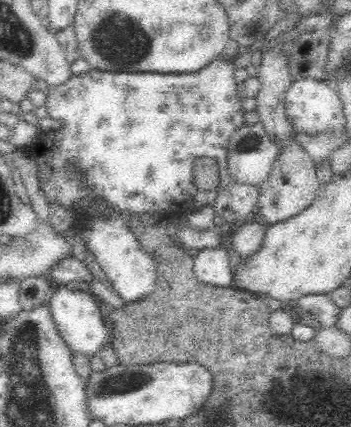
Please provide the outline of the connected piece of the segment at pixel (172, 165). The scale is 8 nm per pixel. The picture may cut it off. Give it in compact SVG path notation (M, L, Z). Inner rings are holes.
M221 58L219 60L212 60L208 65L202 67L198 71L192 73L148 73L148 72L128 72L128 71L102 71L97 68L91 69L85 74L77 76L72 75L71 78L59 85L58 87L48 86L46 88L48 92L47 100L45 104L48 106L49 115L48 117L53 118L62 124L62 127L55 127L54 130L38 134L30 143L26 151L26 155L33 158L38 162L39 167L39 181L41 188L44 190L45 196L48 200L58 200L62 202L64 206L70 207L77 201L79 196L79 181L80 173L89 173L89 179L92 184L96 187L96 190L100 192L100 196L106 201L110 201L110 204L118 206L120 210L124 212L130 212L132 214L144 213L144 212L160 212L165 211L166 213L175 213L179 215L188 209L192 211L197 210L198 207L206 205L215 206L215 198L222 189L225 189L230 183L231 178L227 172L226 165L226 141L228 137L238 129L238 127L244 126L244 113L245 110L242 107L243 99L238 96L237 83L234 81L234 63L233 60L227 58ZM197 157L212 157L216 159L218 163L218 169L220 173L220 183L217 188L210 189L210 191L202 191L198 189L193 183L192 173L192 162ZM70 158L78 159L78 169L76 169L76 175L66 178L64 177L64 165Z

